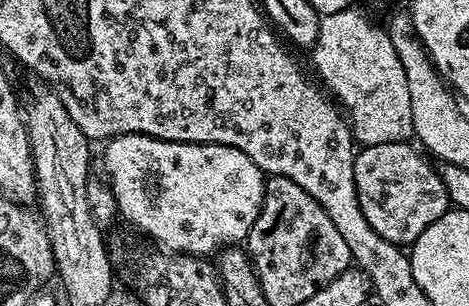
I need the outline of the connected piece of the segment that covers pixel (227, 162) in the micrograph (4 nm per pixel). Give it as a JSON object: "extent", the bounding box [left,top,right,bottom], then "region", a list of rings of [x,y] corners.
{"extent":[103,134,265,247],"region":[[[121,134],[104,145],[107,147],[103,150],[103,166],[107,169],[108,176],[111,177],[109,190],[119,190],[119,196],[114,200],[122,203],[127,218],[134,219],[134,222],[143,229],[150,230],[153,240],[159,246],[162,246],[164,242],[171,242],[171,247],[199,246],[199,238],[203,238],[203,234],[199,234],[199,230],[203,230],[203,226],[211,226],[211,238],[215,238],[215,230],[219,230],[219,226],[227,226],[227,230],[248,230],[259,215],[259,207],[263,205],[265,193],[264,171],[260,170],[259,165],[249,156],[245,156],[245,152],[239,151],[236,146],[228,146],[225,150],[199,150],[201,145],[201,143],[195,142],[170,142],[165,139],[150,138],[148,134]]]}

